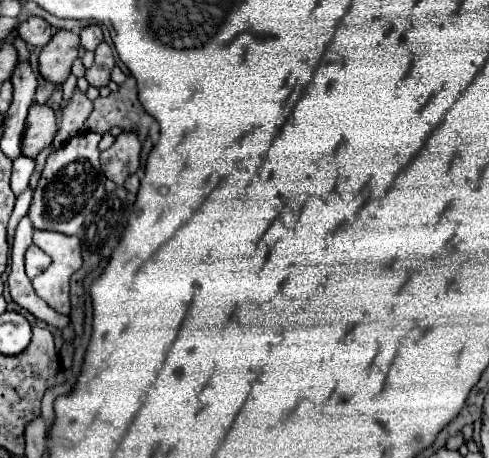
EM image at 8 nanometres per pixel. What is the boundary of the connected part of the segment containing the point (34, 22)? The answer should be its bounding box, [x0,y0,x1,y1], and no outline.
[17,17,53,47]

